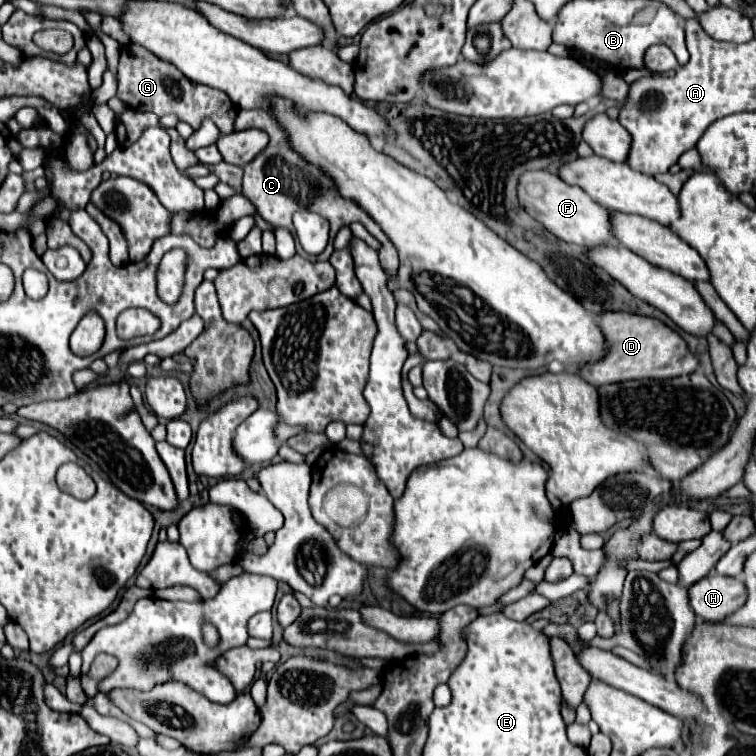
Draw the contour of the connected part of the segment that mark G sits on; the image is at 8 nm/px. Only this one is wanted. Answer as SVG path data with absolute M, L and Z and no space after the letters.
M139 45L121 47L117 97L137 111L153 111L159 117L175 113L179 121L189 123L193 129L199 129L201 121L209 117L221 133L231 133L237 115L237 107L223 91L189 81L175 65L157 59L155 55L151 55L151 51L145 51L145 47Z

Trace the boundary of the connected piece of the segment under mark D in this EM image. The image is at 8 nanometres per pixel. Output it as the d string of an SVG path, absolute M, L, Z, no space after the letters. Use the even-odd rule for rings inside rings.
M603 311L599 313L599 327L607 341L607 355L577 371L577 375L595 387L599 383L619 383L627 379L671 379L699 367L699 361L689 353L681 335L655 317L627 311Z

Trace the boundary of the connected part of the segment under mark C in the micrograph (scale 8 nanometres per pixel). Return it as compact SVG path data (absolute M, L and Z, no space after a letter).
M241 109L239 111L239 129L247 129L247 127L257 127L263 129L269 135L269 145L259 153L259 157L255 157L251 163L245 165L245 175L243 175L243 195L257 207L259 215L269 221L273 227L287 227L289 231L293 231L293 223L291 217L295 211L299 211L301 207L319 213L321 217L325 217L329 221L329 245L325 247L325 251L321 255L307 255L303 251L303 247L297 243L297 253L305 259L321 259L327 261L333 253L333 239L337 235L337 231L353 221L361 221L371 235L375 235L381 241L381 249L379 249L379 259L381 259L381 267L387 273L397 273L397 251L391 245L391 241L381 233L379 225L375 221L371 221L371 217L357 205L351 203L349 199L343 199L335 187L331 185L331 179L327 179L327 175L323 175L321 171L317 171L317 167L311 167L309 163L305 163L299 155L295 155L289 149L289 143L285 139L283 129L279 129L279 125L275 123L273 117L267 117L265 111L261 109Z

